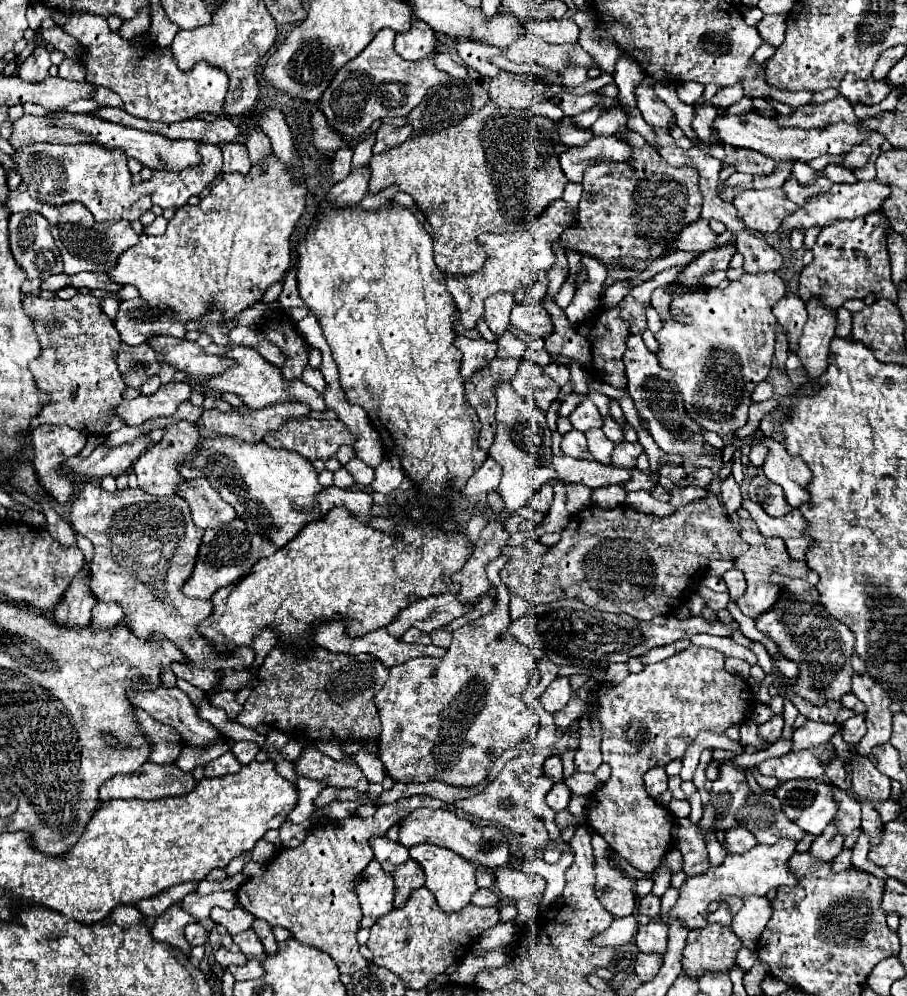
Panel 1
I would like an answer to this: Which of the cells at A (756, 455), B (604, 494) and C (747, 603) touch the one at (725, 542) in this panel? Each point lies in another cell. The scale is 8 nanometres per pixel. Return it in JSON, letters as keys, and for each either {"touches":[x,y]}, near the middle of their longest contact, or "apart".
{"A":"apart","B":{"touches":[609,508]},"C":{"touches":[745,540]}}

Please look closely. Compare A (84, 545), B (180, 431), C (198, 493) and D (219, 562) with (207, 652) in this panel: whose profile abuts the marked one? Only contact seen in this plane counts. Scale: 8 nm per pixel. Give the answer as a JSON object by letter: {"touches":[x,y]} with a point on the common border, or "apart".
{"A":{"touches":[92,545]},"B":{"touches":[156,495]},"C":{"touches":[191,512]},"D":{"touches":[190,574]}}

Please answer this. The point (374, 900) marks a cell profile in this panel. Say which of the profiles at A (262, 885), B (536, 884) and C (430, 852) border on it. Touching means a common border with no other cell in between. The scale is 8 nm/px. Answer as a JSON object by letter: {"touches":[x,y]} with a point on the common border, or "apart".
{"A":{"touches":[354,888]},"B":"apart","C":"apart"}

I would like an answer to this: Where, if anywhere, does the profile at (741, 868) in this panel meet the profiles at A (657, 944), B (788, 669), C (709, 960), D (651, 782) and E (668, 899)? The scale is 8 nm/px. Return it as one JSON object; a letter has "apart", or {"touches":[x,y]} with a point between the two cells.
{"A":{"touches":[661,923]},"B":"apart","C":{"touches":[705,925]},"D":"apart","E":{"touches":[673,905]}}

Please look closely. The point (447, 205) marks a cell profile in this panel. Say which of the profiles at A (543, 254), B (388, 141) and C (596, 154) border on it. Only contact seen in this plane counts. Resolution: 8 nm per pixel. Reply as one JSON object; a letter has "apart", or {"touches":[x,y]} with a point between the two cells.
{"A":{"touches":[494,233]},"B":{"touches":[392,147]},"C":{"touches":[561,167]}}

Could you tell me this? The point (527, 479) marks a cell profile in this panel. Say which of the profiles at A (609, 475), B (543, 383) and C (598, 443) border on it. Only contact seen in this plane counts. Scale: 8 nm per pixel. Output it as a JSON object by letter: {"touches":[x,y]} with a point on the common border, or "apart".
{"A":{"touches":[554,467]},"B":{"touches":[526,399]},"C":"apart"}

